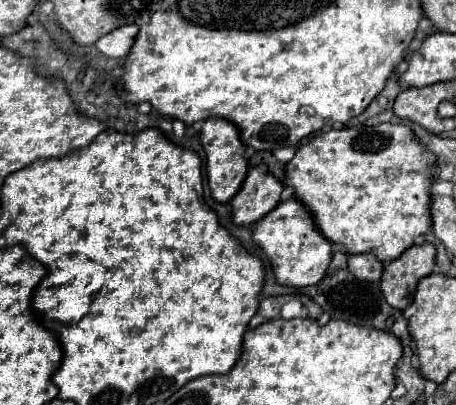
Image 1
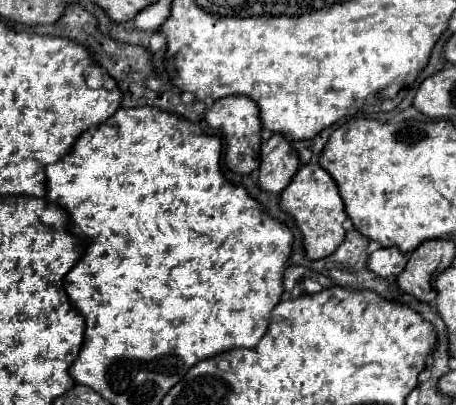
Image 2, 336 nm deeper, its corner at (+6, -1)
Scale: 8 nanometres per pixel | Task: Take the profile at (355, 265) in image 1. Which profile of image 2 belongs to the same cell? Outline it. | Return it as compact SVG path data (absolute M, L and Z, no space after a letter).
M397 247L377 249L367 257L367 267L383 279L393 279L395 275L399 275L405 269L405 263L407 255L401 255Z

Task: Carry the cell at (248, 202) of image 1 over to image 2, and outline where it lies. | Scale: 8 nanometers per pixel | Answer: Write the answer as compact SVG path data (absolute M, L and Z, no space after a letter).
M283 135L261 143L259 187L267 193L281 193L299 169L299 157Z

